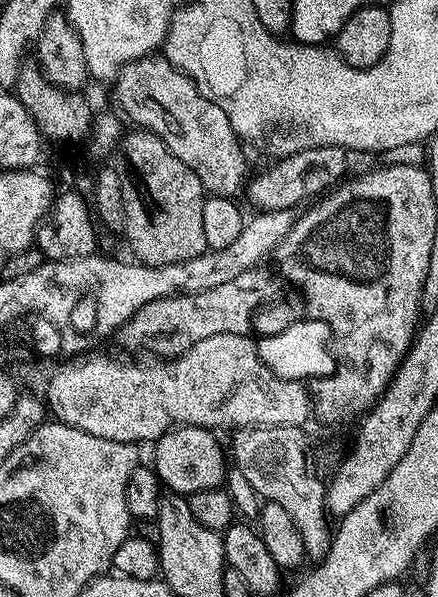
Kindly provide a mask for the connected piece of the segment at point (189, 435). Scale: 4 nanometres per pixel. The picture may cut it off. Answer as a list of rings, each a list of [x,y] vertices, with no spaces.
[[[180,426],[166,432],[154,441],[155,461],[153,467],[156,476],[170,491],[190,494],[197,490],[213,490],[227,479],[229,460],[223,457],[223,448],[214,431],[209,428]]]

